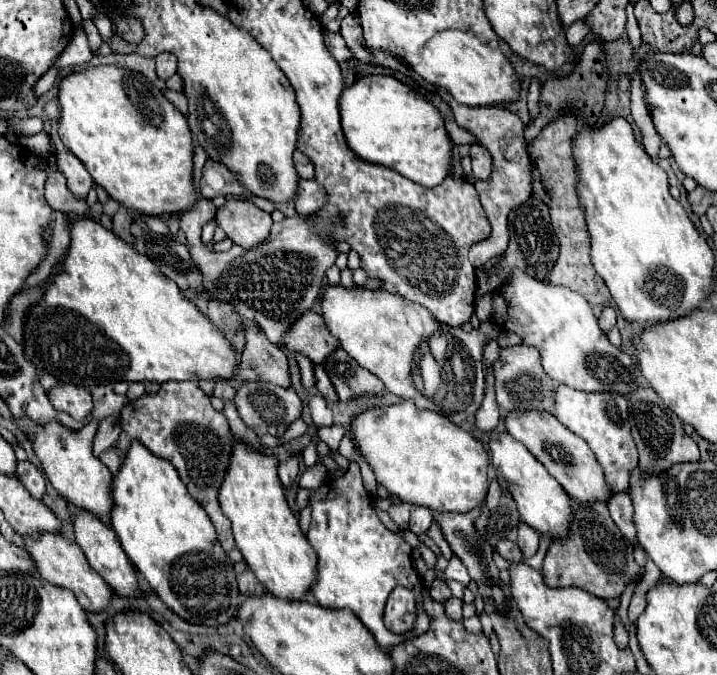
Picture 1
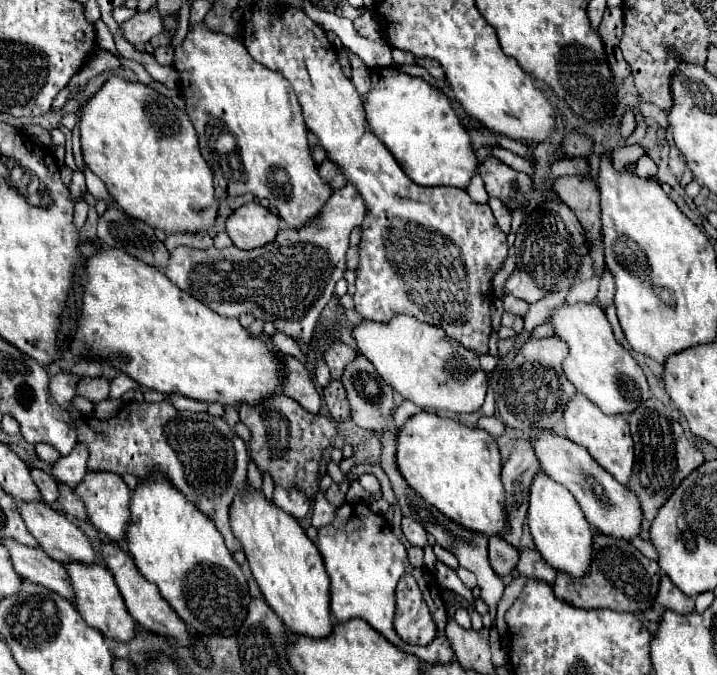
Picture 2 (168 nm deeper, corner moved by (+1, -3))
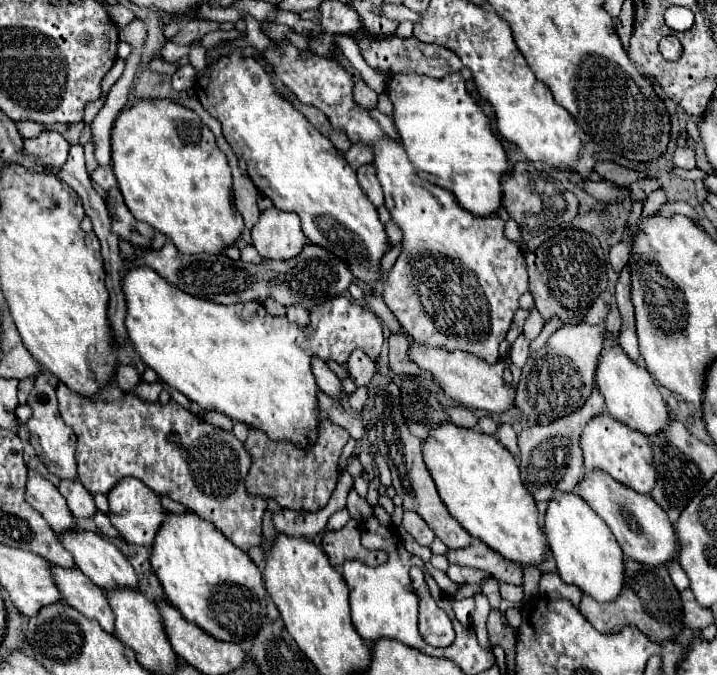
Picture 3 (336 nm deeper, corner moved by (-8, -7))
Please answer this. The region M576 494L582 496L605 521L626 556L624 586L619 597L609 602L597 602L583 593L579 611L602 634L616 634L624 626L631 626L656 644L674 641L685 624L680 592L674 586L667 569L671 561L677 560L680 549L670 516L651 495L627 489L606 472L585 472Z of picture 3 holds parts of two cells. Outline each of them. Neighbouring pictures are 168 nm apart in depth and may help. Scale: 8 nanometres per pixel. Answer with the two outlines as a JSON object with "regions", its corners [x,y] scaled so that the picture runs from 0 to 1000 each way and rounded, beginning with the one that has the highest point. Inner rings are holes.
{"regions":[[[[838,698],[816,699],[803,732],[812,735],[849,779],[873,828],[912,840],[930,840],[936,831],[944,830],[948,810],[941,781],[934,764],[908,738],[908,733],[886,730],[886,726],[874,724],[870,717]]],[[[873,828],[870,868],[863,884],[849,892],[833,892],[813,879],[808,905],[840,939],[859,939],[870,927],[880,927],[915,954],[940,950],[955,927],[948,877],[940,868],[930,840],[901,839],[880,828]]]]}

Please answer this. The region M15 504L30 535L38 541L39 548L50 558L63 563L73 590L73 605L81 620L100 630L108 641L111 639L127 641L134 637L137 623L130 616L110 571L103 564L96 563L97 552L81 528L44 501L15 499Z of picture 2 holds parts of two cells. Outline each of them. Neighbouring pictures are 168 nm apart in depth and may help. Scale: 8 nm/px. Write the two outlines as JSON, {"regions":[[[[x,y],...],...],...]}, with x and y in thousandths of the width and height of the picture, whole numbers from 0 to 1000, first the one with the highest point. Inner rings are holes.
{"regions":[[[[21,739],[21,747],[26,764],[29,764],[36,782],[42,787],[42,793],[53,801],[54,812],[59,813],[66,824],[75,830],[88,833],[134,833],[135,818],[130,807],[120,796],[120,791],[105,775],[95,770],[92,764],[63,747],[61,742],[31,742]]],[[[88,833],[88,837],[102,874],[102,896],[113,919],[139,933],[151,950],[177,950],[187,944],[191,923],[181,913],[153,846],[134,833]]]]}

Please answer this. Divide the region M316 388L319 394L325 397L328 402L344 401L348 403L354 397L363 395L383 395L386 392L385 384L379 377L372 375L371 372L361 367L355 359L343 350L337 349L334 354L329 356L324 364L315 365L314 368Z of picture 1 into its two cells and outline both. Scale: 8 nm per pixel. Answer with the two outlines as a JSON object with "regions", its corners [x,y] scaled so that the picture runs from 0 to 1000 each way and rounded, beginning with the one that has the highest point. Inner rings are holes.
{"regions":[[[[478,516],[470,517],[449,542],[464,566],[470,587],[480,597],[491,594],[494,588],[531,587],[538,581],[534,564],[503,544]]],[[[439,541],[438,545],[441,575],[445,578],[445,584],[453,588],[457,596],[474,594],[470,581],[466,576],[464,566],[457,559],[453,545],[449,541]]]]}

